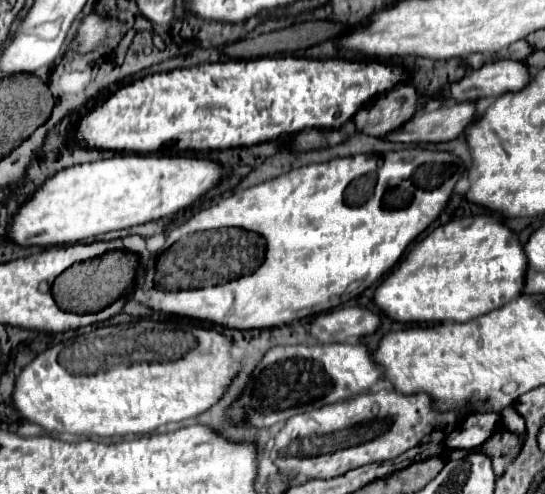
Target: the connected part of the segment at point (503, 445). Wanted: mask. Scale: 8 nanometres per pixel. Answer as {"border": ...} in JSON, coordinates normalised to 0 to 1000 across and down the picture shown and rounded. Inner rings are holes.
{"border":[[[914,868],[899,889],[892,889],[881,901],[881,917],[899,925],[903,937],[910,937],[910,957],[921,957],[925,937],[932,937],[947,917],[954,917],[954,897],[961,885],[947,885],[932,868]]]}

